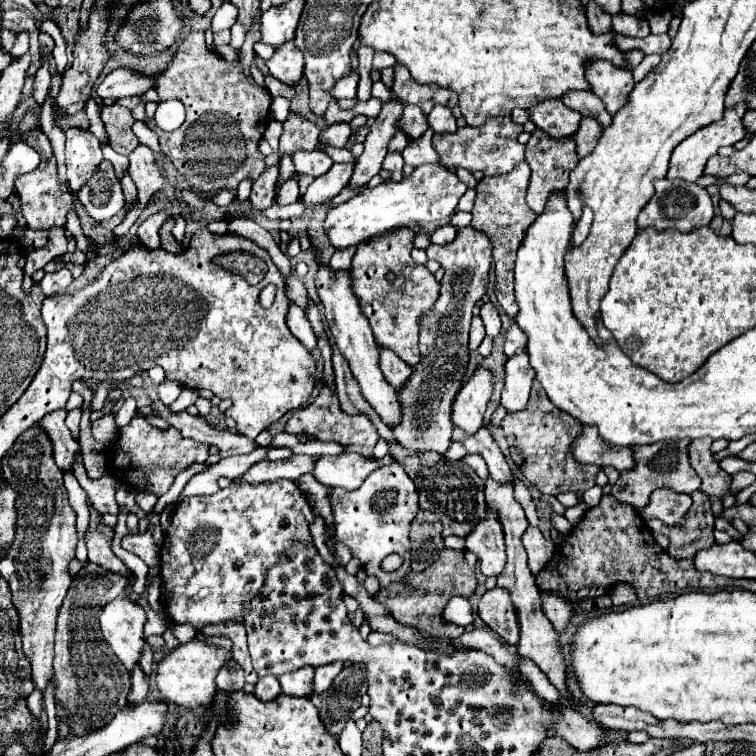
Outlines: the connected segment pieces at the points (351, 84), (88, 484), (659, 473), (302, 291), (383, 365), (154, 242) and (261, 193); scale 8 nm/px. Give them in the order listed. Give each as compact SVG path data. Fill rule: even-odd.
M357 68L351 70L351 76L339 80L339 84L335 84L335 88L331 90L331 96L333 98L355 98L355 90L357 90L357 80L359 80L359 74L357 74Z
M81 451L75 459L73 473L80 486L87 492L88 498L96 510L103 514L119 514L119 506L115 500L115 492L121 481L113 473L106 473L100 479L93 480L87 476Z
M671 440L667 444L653 444L651 448L633 448L635 450L635 468L631 472L621 472L621 482L617 482L611 490L611 496L621 504L629 504L635 510L643 510L649 502L649 496L657 488L671 488L675 492L691 494L699 488L699 476L689 466L687 460L687 444L689 440Z
M287 276L285 280L287 280L285 286L287 286L287 296L289 296L289 300L307 312L309 294L307 294L307 288L303 286L303 282L299 282L299 280L293 282L293 276Z
M381 348L379 368L395 390L399 390L405 384L405 380L411 376L411 366L407 366L395 352L391 352L387 348Z
M159 212L159 214L147 218L143 224L139 224L139 228L137 228L137 242L143 248L147 248L147 250L159 248L159 228L163 226L163 220L167 220L167 214Z
M273 166L273 168L267 168L263 172L263 176L259 176L253 182L251 198L249 198L249 204L251 204L253 210L265 210L265 208L269 208L273 204L277 174L279 174L279 166Z

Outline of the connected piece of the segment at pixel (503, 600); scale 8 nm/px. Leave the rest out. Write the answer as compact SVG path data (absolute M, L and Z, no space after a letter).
M493 588L483 594L477 606L479 618L497 632L509 646L515 646L519 640L519 622L515 622L515 608L507 600L507 592L503 588Z

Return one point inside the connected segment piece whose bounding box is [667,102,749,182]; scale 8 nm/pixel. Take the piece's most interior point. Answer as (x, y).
(688, 160)

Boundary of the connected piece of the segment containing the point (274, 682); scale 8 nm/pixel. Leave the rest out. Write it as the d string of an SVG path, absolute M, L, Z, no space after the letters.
M265 676L255 684L255 690L253 690L253 696L257 696L261 702L271 702L279 694L281 694L281 686L275 676Z

